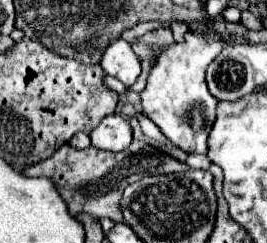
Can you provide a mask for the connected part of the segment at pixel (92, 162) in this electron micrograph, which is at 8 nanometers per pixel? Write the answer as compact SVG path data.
M133 140L131 146L121 152L105 152L93 146L85 150L77 150L71 144L65 144L51 158L25 168L23 174L25 176L47 176L55 180L63 200L69 204L71 214L87 212L97 218L111 218L113 222L123 222L121 192L125 190L125 184L131 184L133 180L139 180L141 176L177 174L185 170L189 170L185 162L175 160L173 156L153 148L151 144Z

